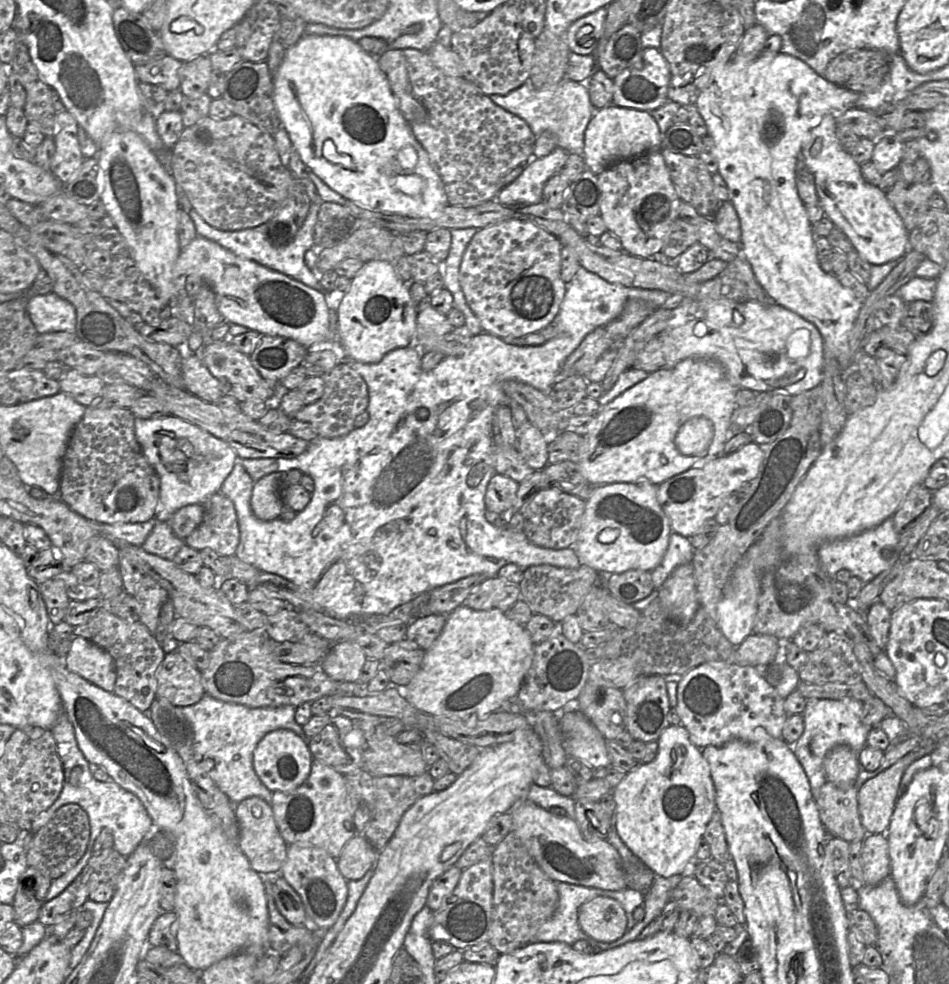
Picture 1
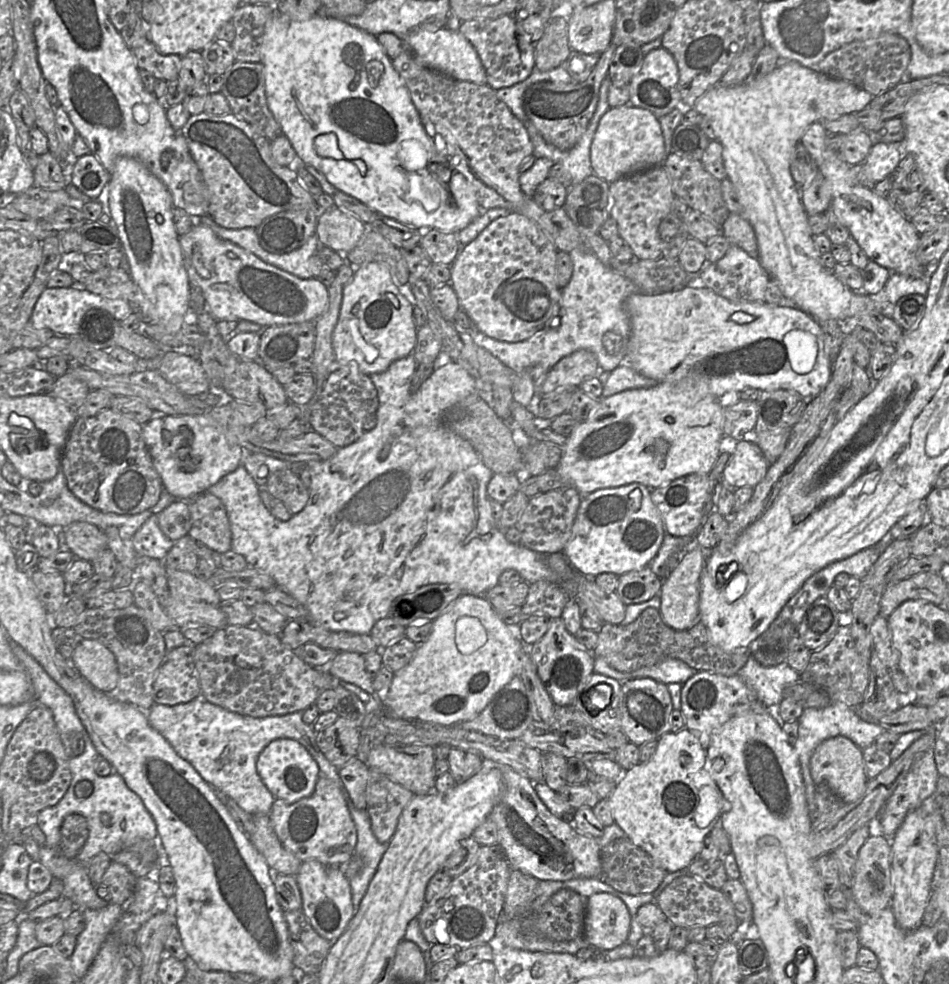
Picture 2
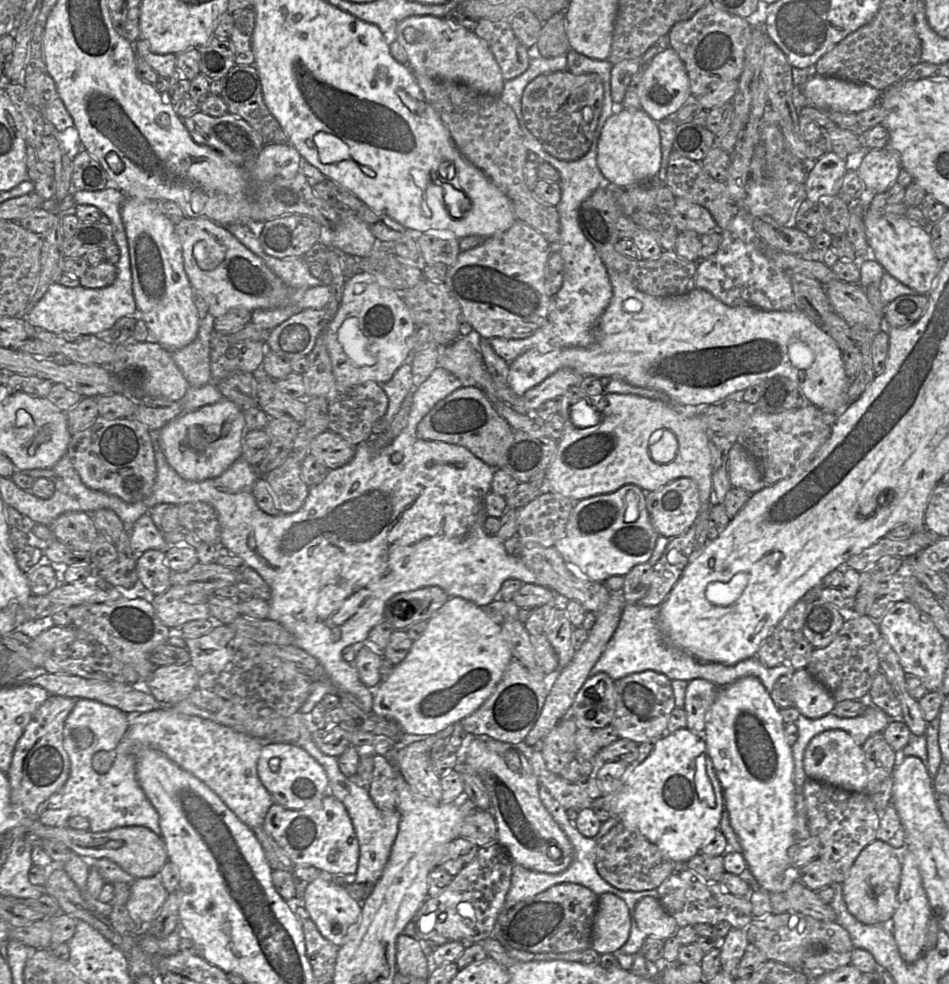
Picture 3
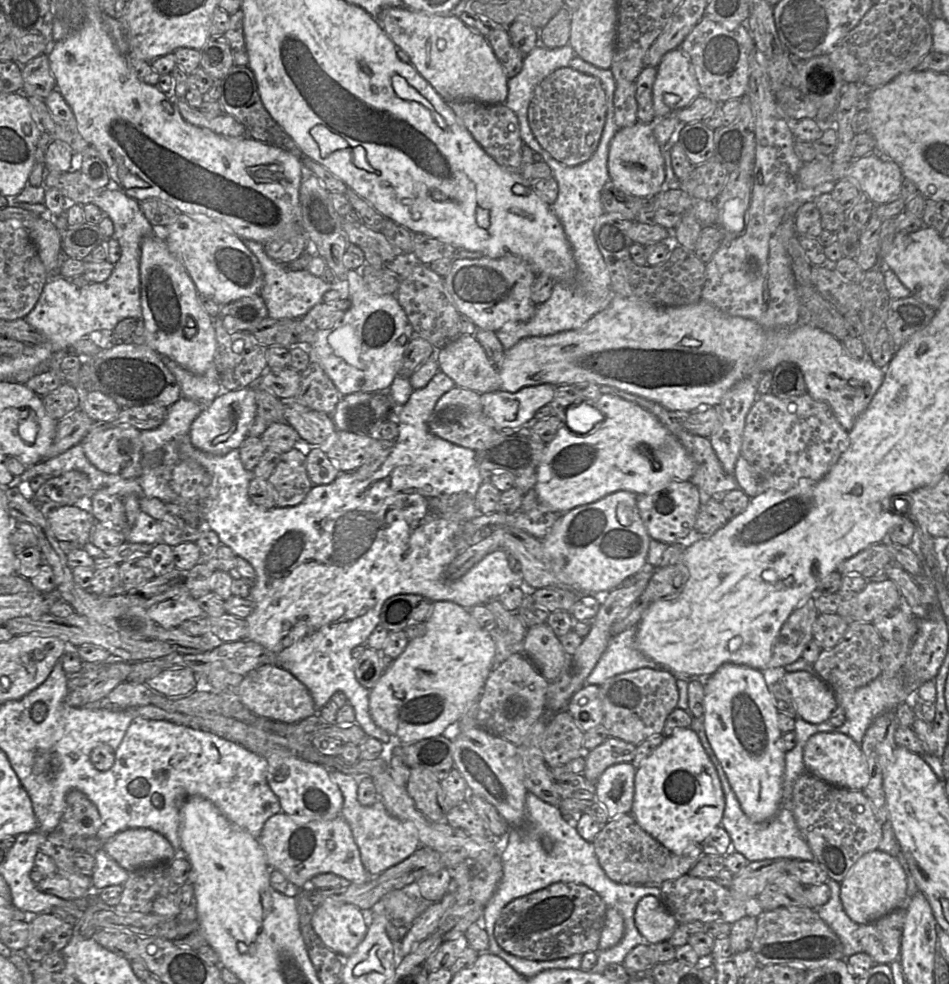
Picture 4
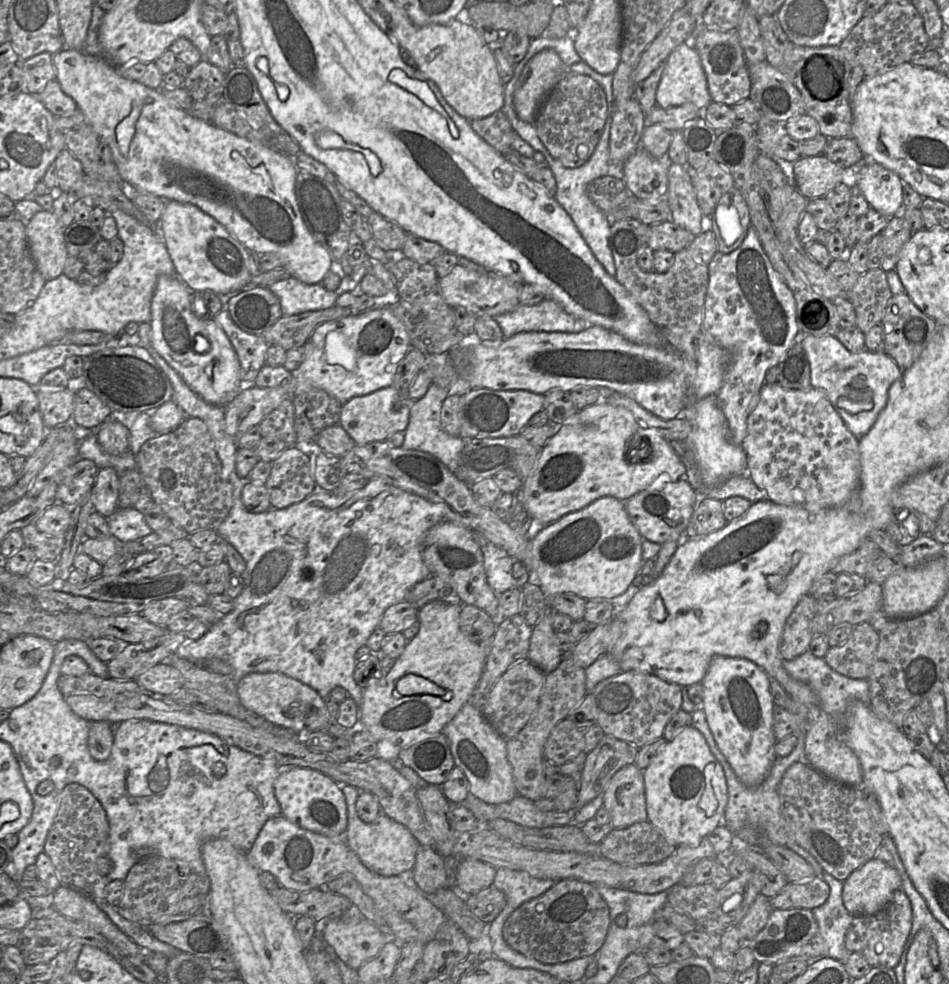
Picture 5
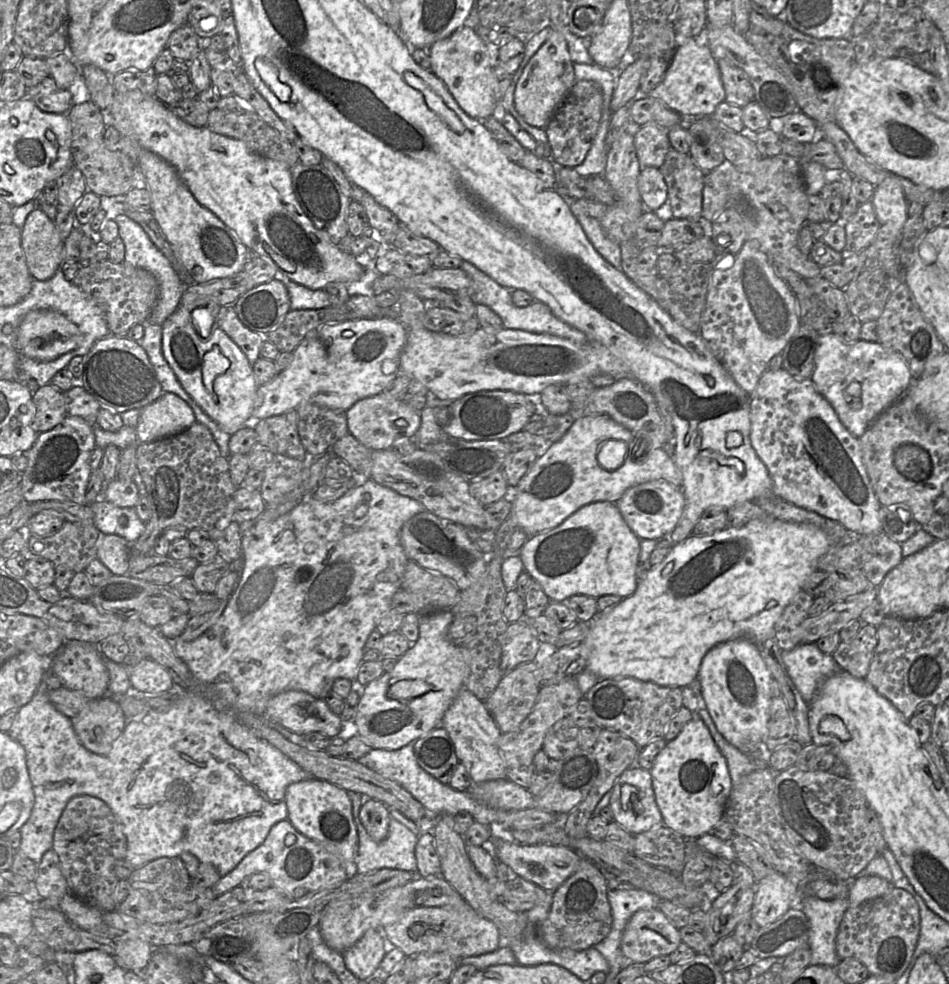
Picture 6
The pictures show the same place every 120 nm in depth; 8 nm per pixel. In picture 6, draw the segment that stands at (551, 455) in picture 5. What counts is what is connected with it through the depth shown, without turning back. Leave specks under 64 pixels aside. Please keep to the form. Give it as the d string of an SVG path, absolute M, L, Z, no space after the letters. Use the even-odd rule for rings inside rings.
M585 415L577 418L567 433L538 458L519 484L509 488L512 502L510 517L514 517L517 526L530 537L557 527L589 503L617 503L623 493L634 485L665 480L681 488L682 474L675 462L662 447L642 447L642 441L636 436L607 415ZM609 440L620 440L627 444L627 456L623 464L612 471L604 469L597 460L599 449Z

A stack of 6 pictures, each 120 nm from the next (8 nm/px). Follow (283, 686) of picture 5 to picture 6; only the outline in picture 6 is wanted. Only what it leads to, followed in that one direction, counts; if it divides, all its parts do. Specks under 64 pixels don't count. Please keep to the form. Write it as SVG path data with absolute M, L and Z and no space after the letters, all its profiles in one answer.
M287 690L271 697L266 704L265 717L300 735L321 732L334 738L341 733L344 727L341 716L333 713L324 699L301 690Z

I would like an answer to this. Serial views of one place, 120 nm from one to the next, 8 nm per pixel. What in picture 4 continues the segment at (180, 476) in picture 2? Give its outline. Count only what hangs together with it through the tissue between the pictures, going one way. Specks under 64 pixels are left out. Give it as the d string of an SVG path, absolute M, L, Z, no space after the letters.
M253 386L234 391L222 391L192 422L189 437L192 445L200 451L223 456L239 449L248 436L248 428L257 415Z

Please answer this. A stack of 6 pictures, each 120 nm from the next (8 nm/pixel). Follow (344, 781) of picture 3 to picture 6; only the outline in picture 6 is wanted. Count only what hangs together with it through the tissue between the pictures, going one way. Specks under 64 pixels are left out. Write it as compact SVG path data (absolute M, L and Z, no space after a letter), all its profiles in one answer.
M355 816L354 822L358 832L358 850L355 857L357 873L383 868L416 871L415 847L418 835L390 817L386 839L375 842L362 825L359 816Z

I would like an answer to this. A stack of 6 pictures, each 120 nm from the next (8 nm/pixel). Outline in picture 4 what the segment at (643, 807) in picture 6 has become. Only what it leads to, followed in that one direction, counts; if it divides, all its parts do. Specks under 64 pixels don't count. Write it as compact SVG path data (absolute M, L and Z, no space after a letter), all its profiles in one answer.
M631 762L609 766L596 781L596 800L607 809L609 820L630 814L636 768Z

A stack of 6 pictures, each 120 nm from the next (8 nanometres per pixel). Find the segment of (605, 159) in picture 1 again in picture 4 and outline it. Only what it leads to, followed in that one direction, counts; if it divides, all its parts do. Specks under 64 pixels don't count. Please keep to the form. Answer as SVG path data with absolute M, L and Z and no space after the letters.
M637 121L632 126L618 129L609 144L607 167L610 181L619 188L638 197L655 197L658 195L662 191L665 180L665 168L662 147L653 135L652 125Z

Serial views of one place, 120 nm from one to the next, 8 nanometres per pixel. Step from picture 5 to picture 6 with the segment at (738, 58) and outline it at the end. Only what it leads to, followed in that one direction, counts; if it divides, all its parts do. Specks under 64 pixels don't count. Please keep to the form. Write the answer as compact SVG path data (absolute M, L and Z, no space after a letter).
M717 60L717 63L725 91L724 101L740 108L751 102L754 89L746 73L725 60Z

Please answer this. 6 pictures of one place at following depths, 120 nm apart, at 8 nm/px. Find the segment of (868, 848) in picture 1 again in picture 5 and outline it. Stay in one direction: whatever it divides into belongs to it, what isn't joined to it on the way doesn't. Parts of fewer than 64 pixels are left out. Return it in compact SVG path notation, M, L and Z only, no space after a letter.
M874 857L843 881L842 899L851 915L871 915L884 908L899 890L901 877L895 867Z

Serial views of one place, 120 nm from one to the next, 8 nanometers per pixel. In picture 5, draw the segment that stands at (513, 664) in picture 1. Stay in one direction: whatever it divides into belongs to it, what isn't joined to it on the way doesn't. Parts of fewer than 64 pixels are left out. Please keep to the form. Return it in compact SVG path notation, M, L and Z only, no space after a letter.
M441 599L422 606L418 612L420 627L417 635L407 642L389 672L363 689L359 705L359 724L377 743L386 740L400 748L406 748L434 737L443 732L447 723L469 702L480 682L487 657L482 645L461 631L459 624L461 606L454 600Z

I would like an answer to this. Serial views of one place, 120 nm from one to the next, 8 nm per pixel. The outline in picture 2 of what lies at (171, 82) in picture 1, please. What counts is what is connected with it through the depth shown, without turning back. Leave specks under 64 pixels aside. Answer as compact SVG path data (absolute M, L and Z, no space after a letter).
M149 39L132 51L139 69L144 69L155 78L167 82L178 78L181 68L181 56L162 54Z

